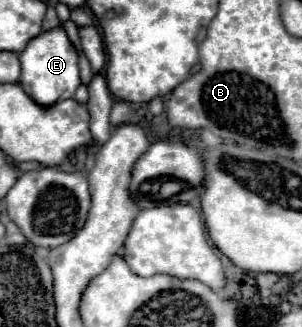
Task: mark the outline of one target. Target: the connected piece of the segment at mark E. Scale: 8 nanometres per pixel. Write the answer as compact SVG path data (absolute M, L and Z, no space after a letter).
M63 27L41 33L31 39L27 49L19 55L21 61L21 87L23 91L39 101L39 105L53 105L55 101L71 99L81 85L79 67L77 67L77 51L71 45Z

